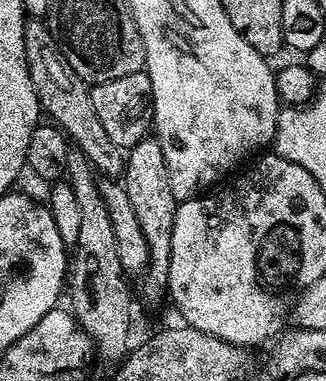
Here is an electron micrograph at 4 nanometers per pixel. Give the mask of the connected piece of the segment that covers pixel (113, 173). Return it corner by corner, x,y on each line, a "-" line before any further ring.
28,18
24,23
24,47
26,48
26,64
30,72
30,80
36,89
41,111
48,114
53,123
59,126
68,136
69,143
82,151
92,162
94,170
105,179
116,180
125,171
126,154
121,147
110,140
106,127
98,120
94,112
94,104
90,100
89,83
83,82
70,68
66,56
53,36
49,23
42,18

